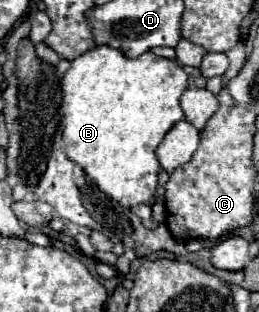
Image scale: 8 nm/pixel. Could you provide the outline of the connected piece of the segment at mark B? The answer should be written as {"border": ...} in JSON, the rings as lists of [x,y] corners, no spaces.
{"border":[[[98,45],[70,61],[70,69],[62,77],[60,87],[64,97],[62,139],[66,155],[86,171],[86,175],[100,187],[100,191],[116,199],[120,205],[134,207],[140,203],[148,203],[156,191],[160,171],[160,163],[154,151],[168,129],[172,129],[176,121],[184,119],[184,113],[180,109],[180,95],[188,87],[188,75],[184,73],[184,69],[176,61],[158,57],[152,51],[130,59],[120,53],[120,49]]]}

